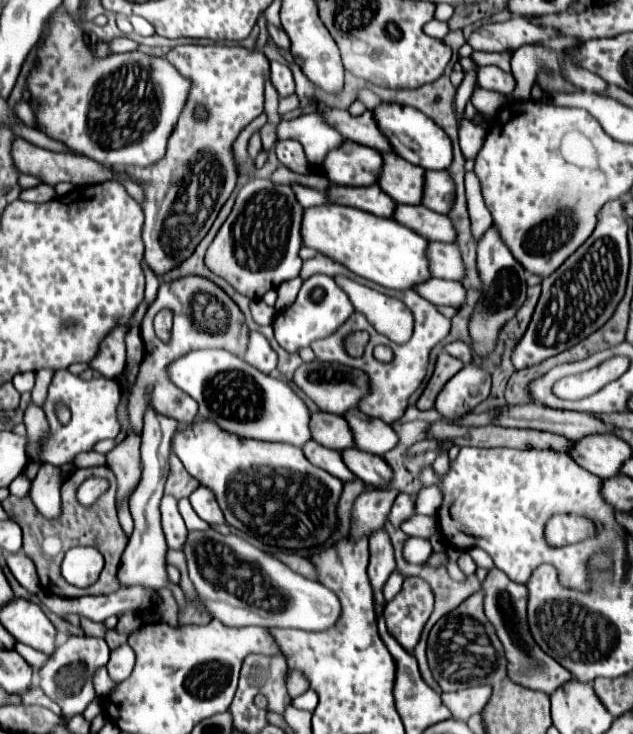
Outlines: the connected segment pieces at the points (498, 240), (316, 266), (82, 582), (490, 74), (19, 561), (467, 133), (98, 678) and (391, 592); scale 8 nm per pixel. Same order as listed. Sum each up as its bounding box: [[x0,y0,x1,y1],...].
[[470,226,528,356],[300,254,358,282],[62,546,102,586],[476,66,516,96],[6,552,42,594],[458,118,486,160],[94,668,116,696],[384,572,404,602]]

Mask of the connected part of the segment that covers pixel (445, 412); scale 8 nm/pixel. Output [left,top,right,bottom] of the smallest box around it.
[434,364,492,420]

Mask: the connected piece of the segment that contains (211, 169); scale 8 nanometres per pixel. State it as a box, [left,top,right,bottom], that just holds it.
[122,44,268,276]

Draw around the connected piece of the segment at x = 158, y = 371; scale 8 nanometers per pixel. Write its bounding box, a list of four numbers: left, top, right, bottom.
[130,276,248,428]

